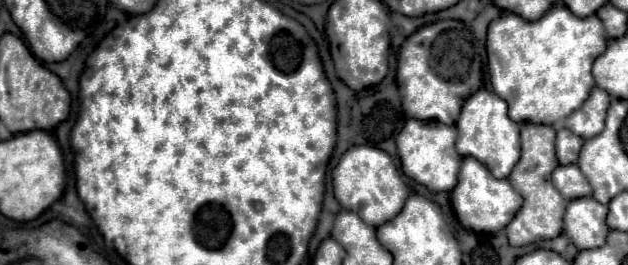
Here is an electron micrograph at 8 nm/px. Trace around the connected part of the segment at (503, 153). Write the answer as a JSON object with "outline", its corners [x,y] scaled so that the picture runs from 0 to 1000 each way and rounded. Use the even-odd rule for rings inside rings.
{"outline":[[[763,336],[756,358],[750,358],[750,374],[744,374],[744,389],[737,389],[737,419],[725,464],[731,494],[731,517],[725,540],[728,577],[737,592],[750,585],[763,600],[791,675],[804,675],[830,585],[826,472],[811,449],[807,411],[811,411],[807,381],[795,374],[795,358],[775,336]]]}

